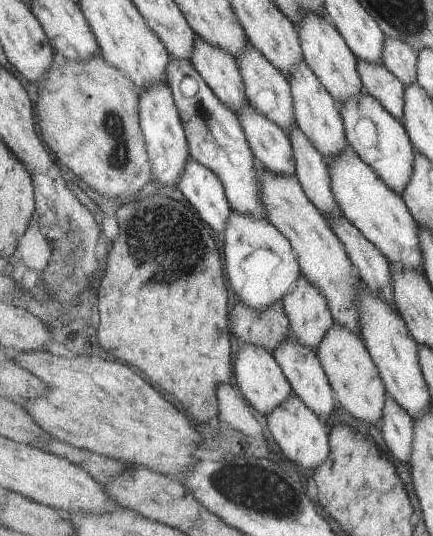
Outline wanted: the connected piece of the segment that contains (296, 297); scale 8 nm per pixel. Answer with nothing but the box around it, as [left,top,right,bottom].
[283,275,335,351]

